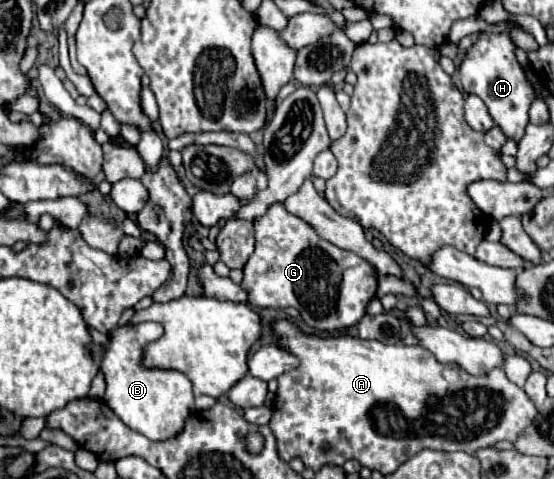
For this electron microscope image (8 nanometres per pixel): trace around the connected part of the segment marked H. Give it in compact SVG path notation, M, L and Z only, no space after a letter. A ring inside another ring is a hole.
M481 33L479 41L467 49L467 57L461 63L459 73L461 73L463 89L467 93L479 95L485 101L495 125L501 127L505 137L519 141L523 137L525 125L529 123L527 111L535 99L535 91L529 85L529 81L525 79L525 71L517 63L513 49L515 49L515 45L509 39L509 35L505 35L505 33L499 33L499 35Z

